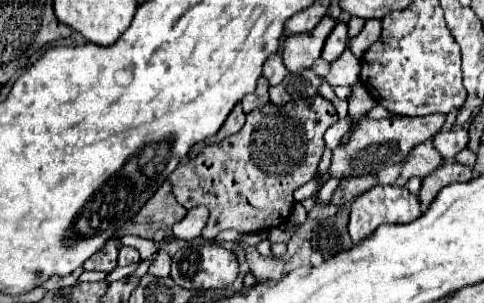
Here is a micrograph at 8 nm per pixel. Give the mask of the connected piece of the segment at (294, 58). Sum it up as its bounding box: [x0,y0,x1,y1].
[283,16,337,72]

